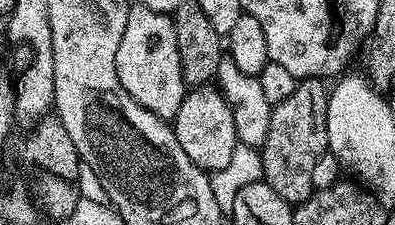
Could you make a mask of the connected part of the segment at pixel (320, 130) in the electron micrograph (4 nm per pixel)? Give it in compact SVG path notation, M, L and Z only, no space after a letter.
M303 79L284 101L271 106L266 139L260 148L262 179L288 204L303 203L316 190L312 185L312 168L328 151L327 94L328 87L323 80Z

